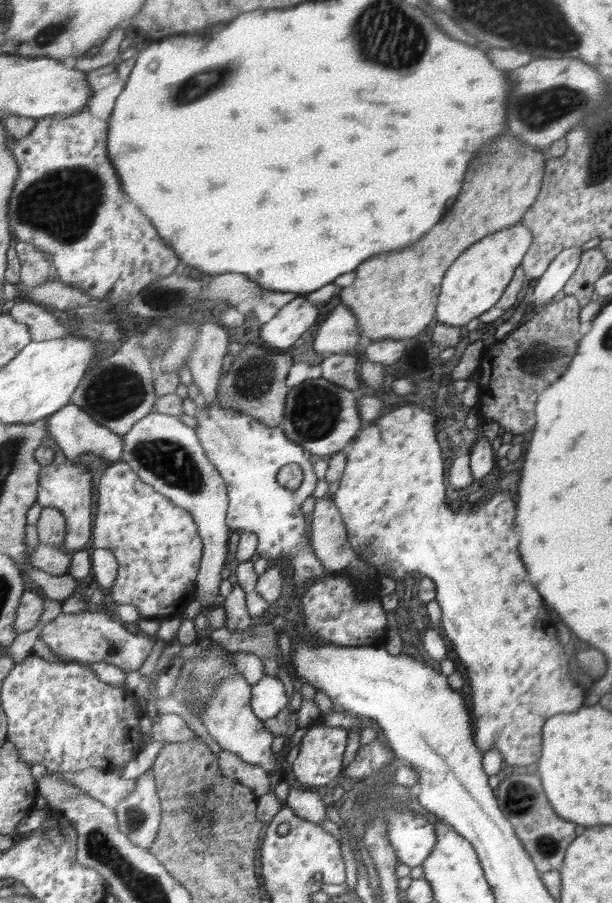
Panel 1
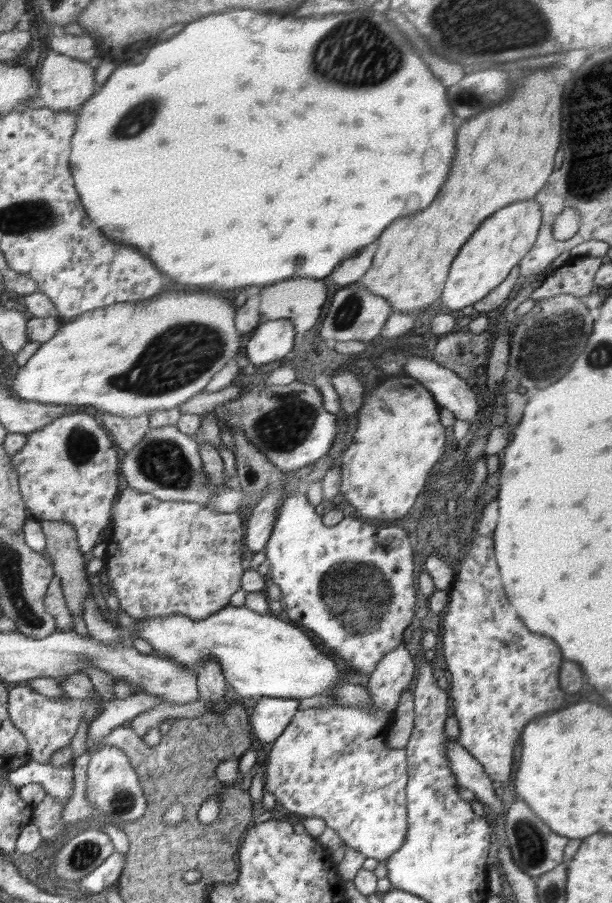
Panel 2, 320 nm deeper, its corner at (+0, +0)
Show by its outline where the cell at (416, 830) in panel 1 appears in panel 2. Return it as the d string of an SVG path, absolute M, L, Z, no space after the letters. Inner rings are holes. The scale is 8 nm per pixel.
M404 645L397 646L386 654L376 666L366 690L371 696L372 710L340 705L309 708L297 713L283 735L274 741L265 760L266 774L264 791L271 792L284 813L301 817L323 818L328 828L333 828L341 842L359 850L367 858L386 860L406 840L406 755L405 748L390 748L386 742L386 726L390 713L396 712L400 697L413 682L415 662Z

